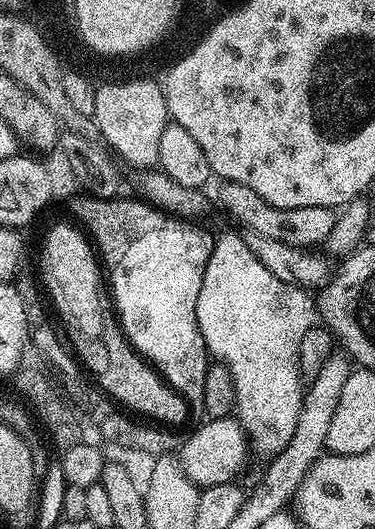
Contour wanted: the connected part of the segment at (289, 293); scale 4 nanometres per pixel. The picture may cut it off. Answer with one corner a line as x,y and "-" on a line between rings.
231,231
222,237
215,238
215,250
213,255
209,255
209,263
205,267
205,279
201,283
201,295
197,295
197,323
201,335
207,344
208,354
216,362
229,371
229,375
233,375
233,387
235,388
234,412
237,414
237,420
243,426
244,434
249,442
250,448
255,449
259,453
267,453
274,455
282,451
284,447
293,438
294,428
297,427
298,416
301,415
303,396
305,392
305,382
299,371
299,348
301,347
301,338
305,336
305,331
309,331
312,325
317,321
317,305
313,300
312,294
306,289
299,289
296,285
285,283
281,279
277,279
277,275
273,275
273,271
265,268
265,263
261,263
257,259
257,255
253,255
253,251
249,251
249,247
245,247
245,243
241,243
238,232

